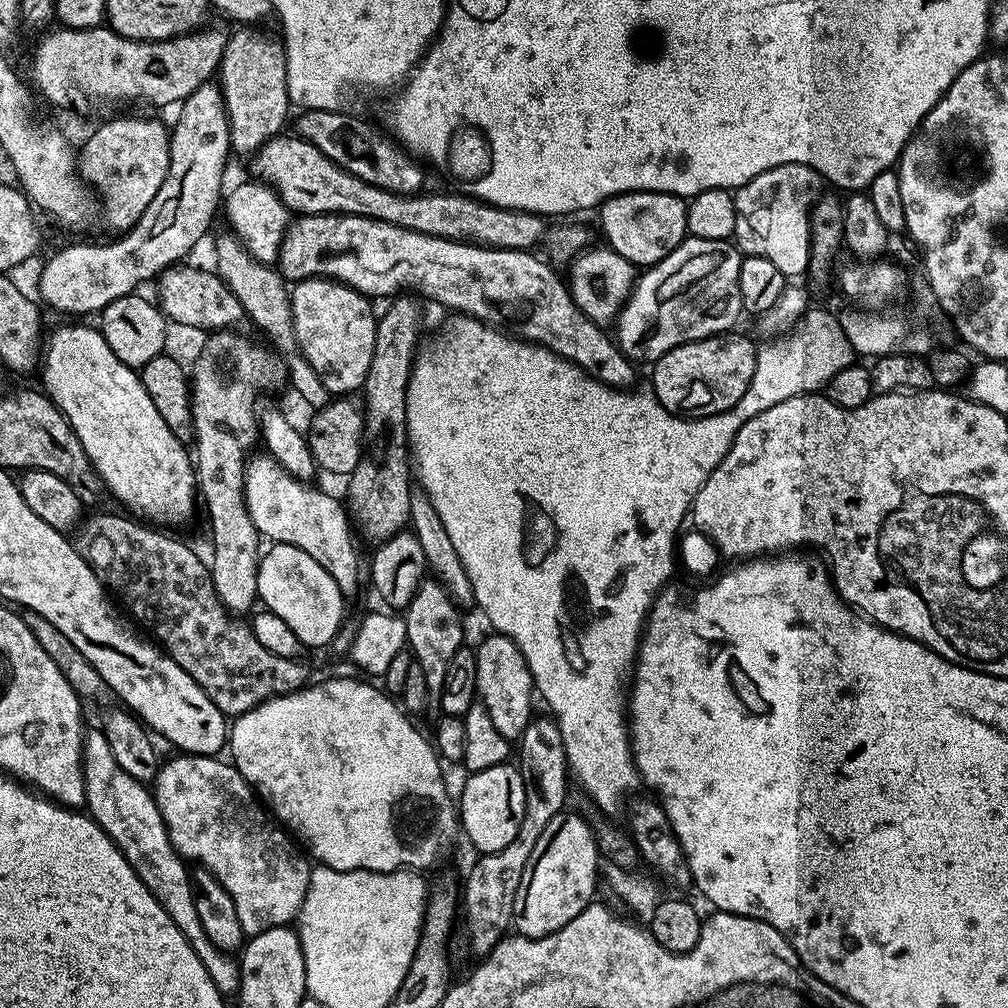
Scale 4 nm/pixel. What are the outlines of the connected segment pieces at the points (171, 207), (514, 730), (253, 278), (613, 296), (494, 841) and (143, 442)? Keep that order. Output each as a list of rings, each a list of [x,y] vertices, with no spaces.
[[[205,82],[187,96],[179,105],[180,117],[170,128],[170,166],[166,170],[166,182],[154,194],[154,202],[146,206],[142,218],[134,227],[129,228],[109,248],[95,248],[92,244],[68,244],[60,248],[44,264],[40,272],[39,299],[45,305],[57,308],[60,312],[93,312],[99,314],[110,302],[123,296],[131,296],[143,280],[159,277],[165,268],[176,266],[180,260],[200,239],[204,231],[212,224],[212,214],[217,213],[221,199],[220,175],[224,172],[224,163],[230,157],[230,134],[228,133],[228,115],[224,109],[224,95],[215,83]]]
[[[491,634],[480,645],[475,645],[476,654],[476,695],[478,703],[486,710],[486,714],[490,714],[490,722],[494,722],[498,734],[502,734],[502,738],[506,738],[510,742],[519,741],[520,735],[526,730],[526,726],[534,718],[532,712],[532,696],[534,700],[534,685],[532,675],[528,672],[526,666],[526,658],[522,658],[522,652],[518,650],[518,646],[514,646],[514,642],[509,636],[499,634]]]
[[[235,234],[220,236],[216,240],[216,265],[214,271],[228,288],[242,302],[245,317],[253,320],[268,335],[267,343],[282,357],[286,369],[286,380],[292,388],[309,404],[312,410],[323,408],[330,399],[322,378],[314,374],[310,362],[296,347],[294,322],[292,321],[292,298],[289,285],[272,264],[263,264],[254,259]]]
[[[589,246],[572,257],[567,268],[568,292],[574,298],[578,310],[582,310],[582,314],[586,314],[586,318],[590,318],[590,322],[601,326],[611,325],[620,315],[624,301],[628,299],[638,279],[637,265],[622,258],[622,254],[618,254],[613,248]]]
[[[505,762],[498,766],[490,766],[490,770],[478,770],[467,777],[460,796],[458,792],[458,815],[463,835],[477,848],[477,853],[497,852],[502,846],[510,846],[518,834],[518,826],[522,826],[522,814],[526,806],[526,790],[520,777],[519,767]]]
[[[64,324],[61,328],[54,329],[49,336],[47,333],[39,372],[44,379],[44,395],[56,404],[60,413],[68,420],[78,442],[82,442],[82,450],[86,450],[94,470],[99,474],[100,481],[109,493],[112,491],[114,499],[121,500],[129,508],[129,513],[160,526],[184,524],[191,518],[196,504],[198,508],[198,489],[193,459],[189,451],[187,454],[184,450],[185,441],[178,439],[170,426],[166,426],[162,414],[158,414],[154,402],[150,402],[146,386],[142,386],[139,371],[126,366],[118,358],[118,354],[110,350],[110,342],[106,342],[99,327]]]

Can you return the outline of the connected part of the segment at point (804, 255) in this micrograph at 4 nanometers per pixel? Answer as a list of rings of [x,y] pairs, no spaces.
[[[787,164],[774,166],[735,189],[736,247],[744,256],[768,259],[786,278],[803,277],[810,258],[810,214],[821,191],[820,184],[821,176],[810,166]]]

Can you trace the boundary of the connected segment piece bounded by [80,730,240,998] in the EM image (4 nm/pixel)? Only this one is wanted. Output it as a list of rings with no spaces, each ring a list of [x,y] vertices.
[[[85,731],[84,753],[80,759],[80,765],[84,768],[84,803],[88,815],[96,820],[98,826],[102,826],[106,835],[116,843],[118,850],[126,858],[126,862],[130,862],[134,874],[138,874],[138,878],[142,878],[142,882],[150,890],[150,894],[154,894],[154,898],[158,898],[162,910],[166,910],[166,914],[170,914],[174,926],[178,926],[178,930],[182,930],[186,942],[190,942],[194,954],[198,954],[202,966],[206,966],[206,974],[210,974],[210,982],[214,982],[214,986],[220,991],[221,996],[228,998],[231,997],[231,992],[232,995],[239,993],[240,965],[237,957],[231,952],[218,950],[218,946],[214,946],[214,942],[210,942],[210,938],[206,938],[206,930],[202,930],[202,918],[198,918],[198,910],[194,910],[194,894],[192,893],[189,865],[184,857],[176,853],[170,842],[168,827],[158,810],[155,795],[149,789],[147,792],[144,789],[147,787],[141,781],[130,778],[130,774],[126,774],[126,770],[122,770],[122,766],[118,766],[114,754],[110,751],[110,742],[106,742],[103,731]]]

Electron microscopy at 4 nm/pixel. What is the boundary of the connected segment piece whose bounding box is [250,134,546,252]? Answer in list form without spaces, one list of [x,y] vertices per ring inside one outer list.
[[[281,134],[265,142],[259,152],[251,157],[250,163],[252,172],[256,175],[253,177],[259,178],[276,191],[291,213],[317,216],[323,212],[338,212],[345,216],[365,216],[397,224],[418,234],[463,240],[486,248],[509,248],[519,252],[535,249],[535,244],[545,239],[545,217],[522,210],[499,208],[456,190],[425,191],[423,194],[410,196],[394,194],[390,190],[370,186],[370,182],[362,182],[362,178],[342,170],[309,140],[301,140],[296,134],[288,135]]]

